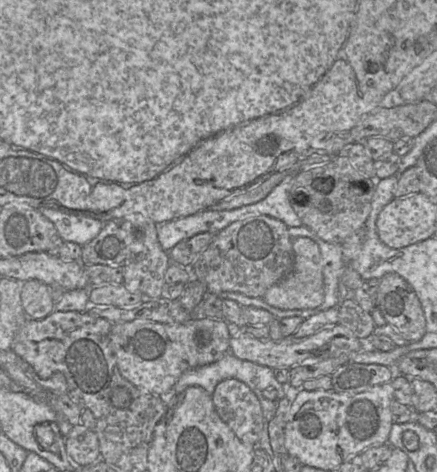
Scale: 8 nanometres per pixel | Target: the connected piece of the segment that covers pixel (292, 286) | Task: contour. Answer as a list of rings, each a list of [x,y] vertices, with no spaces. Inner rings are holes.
[[[309,237],[292,239],[294,264],[292,271],[282,280],[272,285],[264,294],[263,300],[278,309],[315,309],[324,300],[322,258],[319,246]]]

